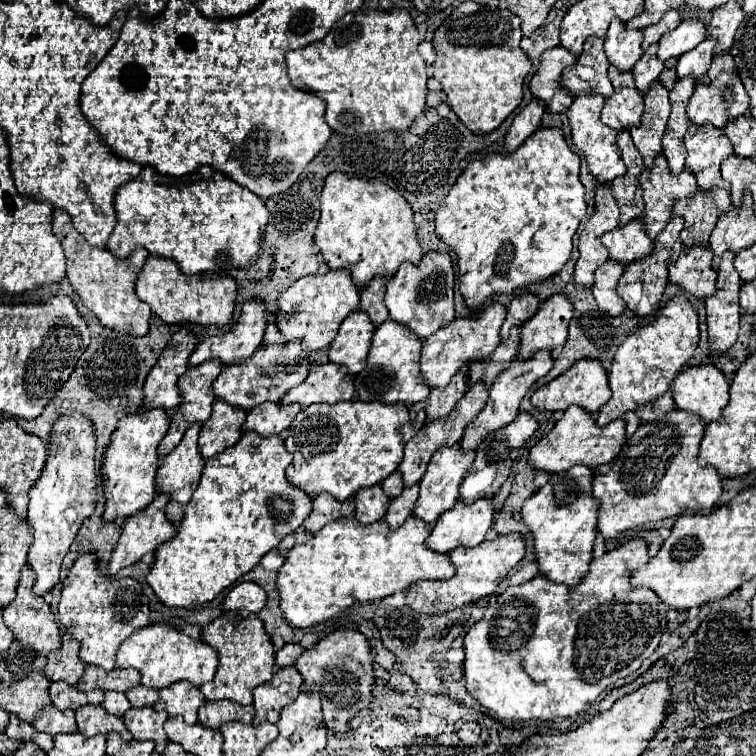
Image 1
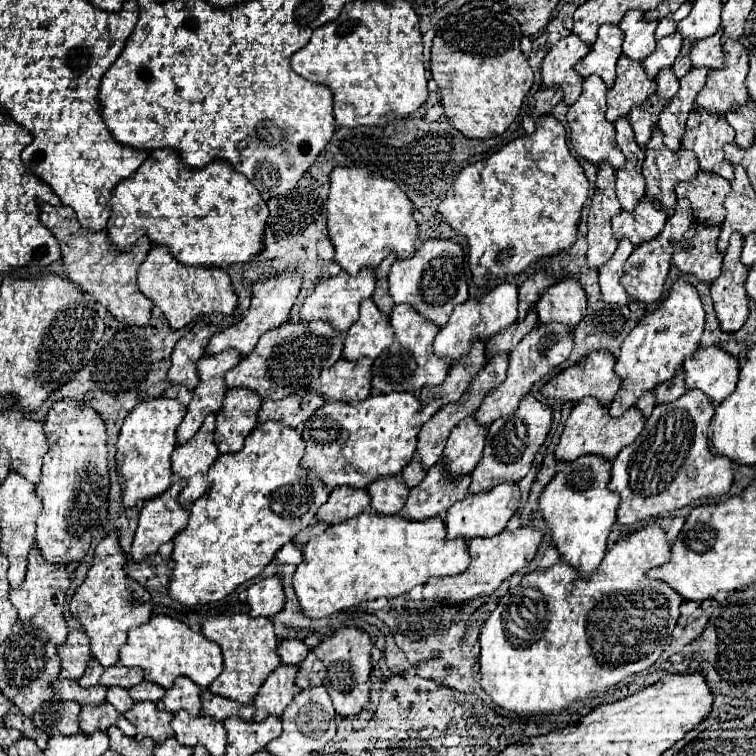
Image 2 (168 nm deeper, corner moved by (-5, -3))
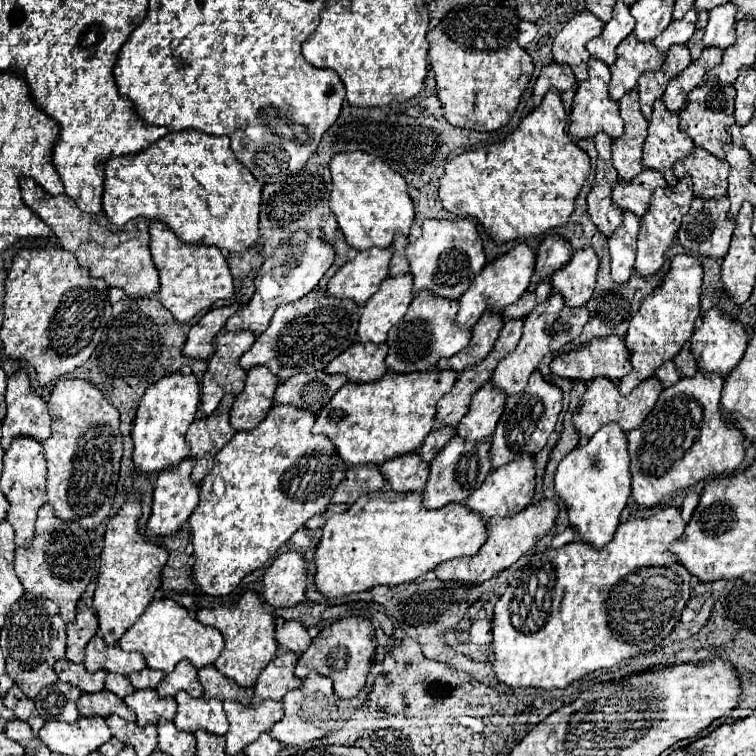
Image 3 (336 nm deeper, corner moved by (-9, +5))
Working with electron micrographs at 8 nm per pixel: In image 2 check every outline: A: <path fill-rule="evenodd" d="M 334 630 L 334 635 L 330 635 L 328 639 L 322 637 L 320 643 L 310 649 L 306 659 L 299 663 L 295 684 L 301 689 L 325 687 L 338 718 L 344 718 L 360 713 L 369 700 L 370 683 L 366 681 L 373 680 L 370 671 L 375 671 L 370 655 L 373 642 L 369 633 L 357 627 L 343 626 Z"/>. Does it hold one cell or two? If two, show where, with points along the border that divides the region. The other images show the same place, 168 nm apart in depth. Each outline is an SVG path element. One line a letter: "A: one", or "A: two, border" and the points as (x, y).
A: one

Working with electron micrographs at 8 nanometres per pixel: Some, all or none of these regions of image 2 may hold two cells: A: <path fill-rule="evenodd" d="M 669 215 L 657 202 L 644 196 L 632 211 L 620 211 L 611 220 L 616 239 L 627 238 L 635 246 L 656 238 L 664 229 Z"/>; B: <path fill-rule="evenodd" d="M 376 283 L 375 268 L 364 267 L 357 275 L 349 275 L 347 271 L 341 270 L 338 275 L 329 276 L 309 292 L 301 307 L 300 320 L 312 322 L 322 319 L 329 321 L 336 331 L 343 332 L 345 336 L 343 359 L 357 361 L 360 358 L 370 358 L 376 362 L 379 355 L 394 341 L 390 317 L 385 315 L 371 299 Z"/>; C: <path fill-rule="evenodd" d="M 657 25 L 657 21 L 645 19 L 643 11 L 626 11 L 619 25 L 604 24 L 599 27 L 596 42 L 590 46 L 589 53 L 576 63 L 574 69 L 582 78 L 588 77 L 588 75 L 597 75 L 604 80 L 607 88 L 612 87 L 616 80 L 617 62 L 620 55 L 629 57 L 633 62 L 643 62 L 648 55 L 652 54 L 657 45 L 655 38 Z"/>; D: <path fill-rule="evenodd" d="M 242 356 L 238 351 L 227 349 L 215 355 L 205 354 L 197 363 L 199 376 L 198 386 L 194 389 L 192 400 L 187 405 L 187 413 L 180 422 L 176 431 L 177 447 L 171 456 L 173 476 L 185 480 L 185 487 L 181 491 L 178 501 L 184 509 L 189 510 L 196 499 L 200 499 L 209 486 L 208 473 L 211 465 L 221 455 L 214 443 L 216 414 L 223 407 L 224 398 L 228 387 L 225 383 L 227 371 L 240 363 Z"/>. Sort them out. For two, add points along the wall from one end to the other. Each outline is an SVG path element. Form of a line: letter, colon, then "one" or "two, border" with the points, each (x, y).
A: one
B: two, border (370, 298), (366, 298), (359, 305), (358, 317), (344, 333)
C: two, border (619, 25), (619, 29), (624, 35), (621, 44), (623, 53)
D: two, border (215, 414), (213, 412), (210, 413), (190, 438), (177, 444)

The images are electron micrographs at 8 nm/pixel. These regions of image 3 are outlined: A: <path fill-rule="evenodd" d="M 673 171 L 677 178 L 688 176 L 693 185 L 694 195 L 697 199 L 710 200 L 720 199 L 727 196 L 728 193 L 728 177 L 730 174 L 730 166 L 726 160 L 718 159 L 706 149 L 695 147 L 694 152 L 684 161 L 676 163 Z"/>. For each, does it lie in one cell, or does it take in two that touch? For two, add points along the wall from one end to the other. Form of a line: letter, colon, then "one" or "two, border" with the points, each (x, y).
A: one

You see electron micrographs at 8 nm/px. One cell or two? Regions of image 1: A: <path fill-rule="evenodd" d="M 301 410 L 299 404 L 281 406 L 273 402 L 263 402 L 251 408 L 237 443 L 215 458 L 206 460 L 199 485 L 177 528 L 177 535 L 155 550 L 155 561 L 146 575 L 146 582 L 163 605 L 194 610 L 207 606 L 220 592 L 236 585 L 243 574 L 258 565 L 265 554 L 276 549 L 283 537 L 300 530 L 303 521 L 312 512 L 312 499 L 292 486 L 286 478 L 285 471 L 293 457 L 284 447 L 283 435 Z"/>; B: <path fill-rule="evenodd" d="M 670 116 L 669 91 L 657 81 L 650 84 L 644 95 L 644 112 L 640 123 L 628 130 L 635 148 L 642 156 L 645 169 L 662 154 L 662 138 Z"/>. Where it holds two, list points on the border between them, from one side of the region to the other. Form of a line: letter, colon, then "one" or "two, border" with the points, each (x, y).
A: two, border (242, 433), (254, 431), (263, 436), (274, 434), (282, 436)
B: one

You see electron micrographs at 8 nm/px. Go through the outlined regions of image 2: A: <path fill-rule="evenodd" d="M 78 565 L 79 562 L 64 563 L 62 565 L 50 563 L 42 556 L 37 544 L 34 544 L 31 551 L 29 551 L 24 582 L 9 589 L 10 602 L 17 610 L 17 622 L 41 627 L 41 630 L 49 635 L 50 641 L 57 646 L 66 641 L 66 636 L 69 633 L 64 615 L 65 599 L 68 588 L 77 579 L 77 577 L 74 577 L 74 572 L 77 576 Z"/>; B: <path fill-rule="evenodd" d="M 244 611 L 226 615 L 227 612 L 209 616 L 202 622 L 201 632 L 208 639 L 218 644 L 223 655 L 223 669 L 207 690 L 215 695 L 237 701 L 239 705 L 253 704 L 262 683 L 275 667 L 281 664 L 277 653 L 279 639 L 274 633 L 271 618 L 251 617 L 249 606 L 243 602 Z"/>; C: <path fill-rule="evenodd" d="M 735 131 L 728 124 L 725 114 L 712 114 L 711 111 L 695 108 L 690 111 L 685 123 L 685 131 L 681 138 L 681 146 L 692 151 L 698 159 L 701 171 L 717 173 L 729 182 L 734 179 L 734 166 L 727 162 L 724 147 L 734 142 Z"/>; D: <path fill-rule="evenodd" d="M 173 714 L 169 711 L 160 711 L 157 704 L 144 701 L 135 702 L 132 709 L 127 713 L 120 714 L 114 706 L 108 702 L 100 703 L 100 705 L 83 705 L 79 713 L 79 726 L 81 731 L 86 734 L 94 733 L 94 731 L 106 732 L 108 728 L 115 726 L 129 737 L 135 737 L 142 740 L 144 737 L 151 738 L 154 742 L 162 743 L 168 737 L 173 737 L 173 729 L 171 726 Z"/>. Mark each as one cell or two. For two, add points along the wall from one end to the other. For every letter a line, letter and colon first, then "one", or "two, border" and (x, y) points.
A: one
B: one
C: one
D: two, border (123, 713), (135, 727), (135, 736)

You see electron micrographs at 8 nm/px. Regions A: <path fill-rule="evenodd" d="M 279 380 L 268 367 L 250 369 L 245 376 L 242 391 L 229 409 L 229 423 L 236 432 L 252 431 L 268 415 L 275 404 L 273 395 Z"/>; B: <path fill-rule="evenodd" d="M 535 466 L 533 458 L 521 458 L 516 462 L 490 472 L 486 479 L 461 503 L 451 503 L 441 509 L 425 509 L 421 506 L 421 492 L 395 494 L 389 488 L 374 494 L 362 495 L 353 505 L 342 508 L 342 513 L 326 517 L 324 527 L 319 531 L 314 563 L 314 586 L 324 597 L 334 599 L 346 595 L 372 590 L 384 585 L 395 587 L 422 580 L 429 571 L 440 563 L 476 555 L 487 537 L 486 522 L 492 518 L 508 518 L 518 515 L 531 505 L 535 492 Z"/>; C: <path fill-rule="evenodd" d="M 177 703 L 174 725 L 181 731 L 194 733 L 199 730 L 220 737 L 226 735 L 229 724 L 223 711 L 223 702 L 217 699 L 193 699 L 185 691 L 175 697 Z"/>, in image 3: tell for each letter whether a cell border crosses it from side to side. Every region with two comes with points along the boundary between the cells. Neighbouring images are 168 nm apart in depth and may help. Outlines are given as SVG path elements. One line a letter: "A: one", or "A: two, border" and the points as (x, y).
A: one
B: two, border (463, 504), (474, 513), (485, 522)
C: one

